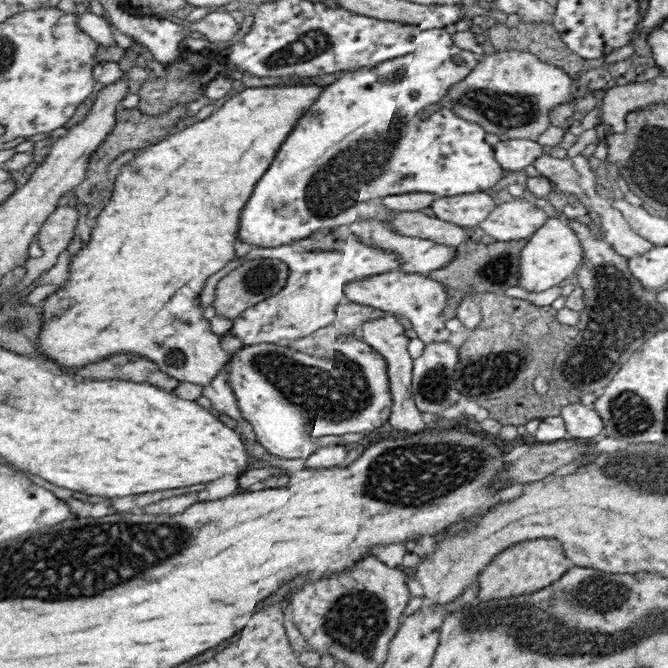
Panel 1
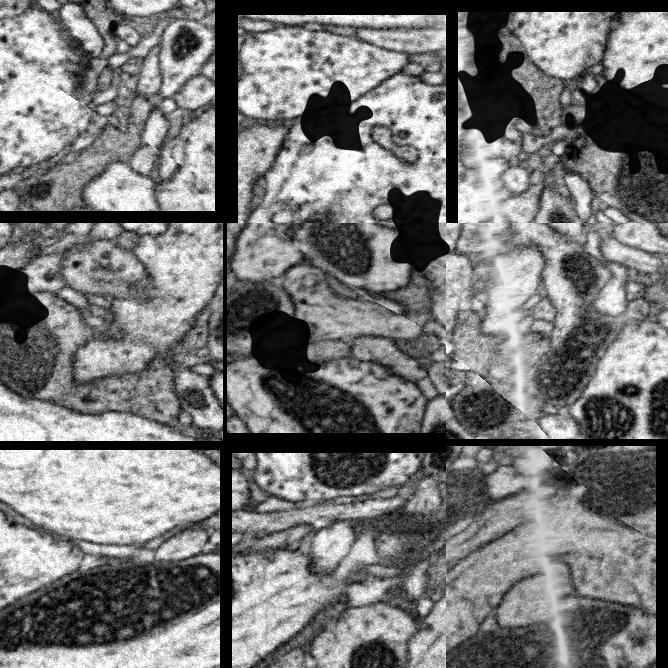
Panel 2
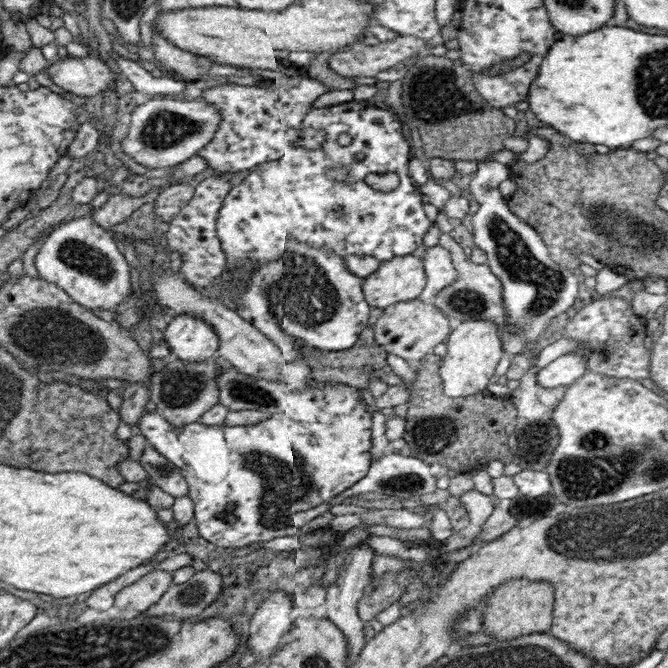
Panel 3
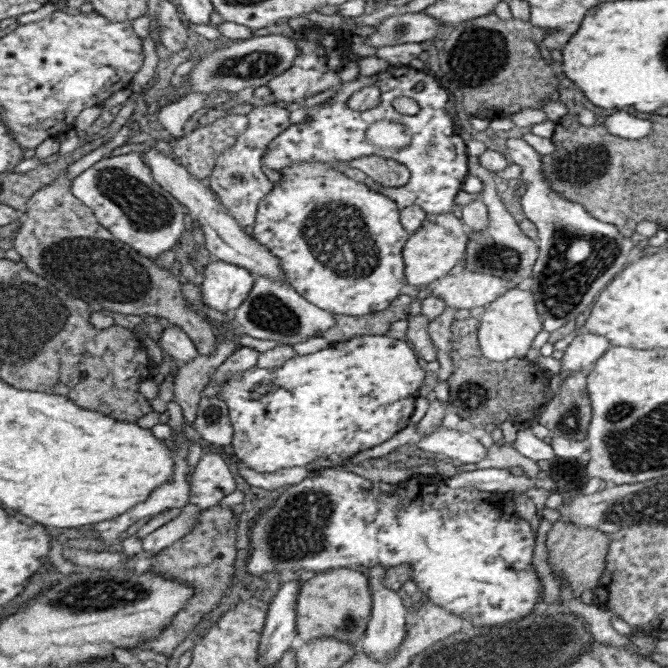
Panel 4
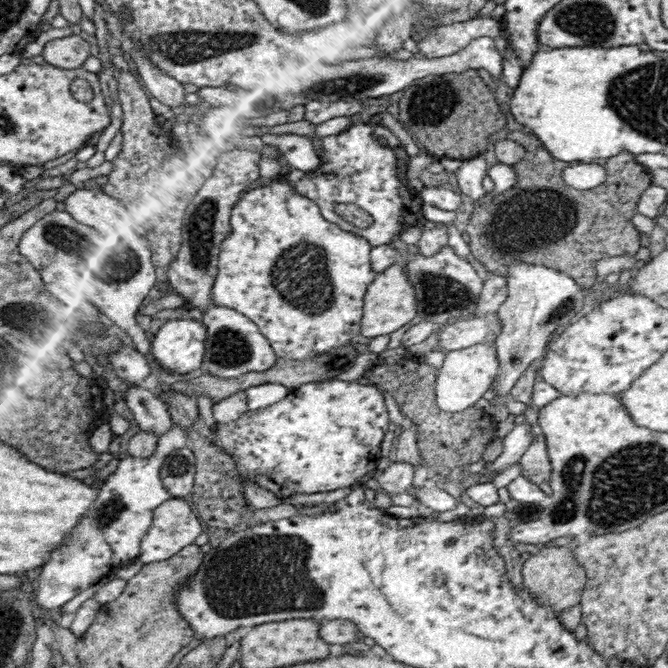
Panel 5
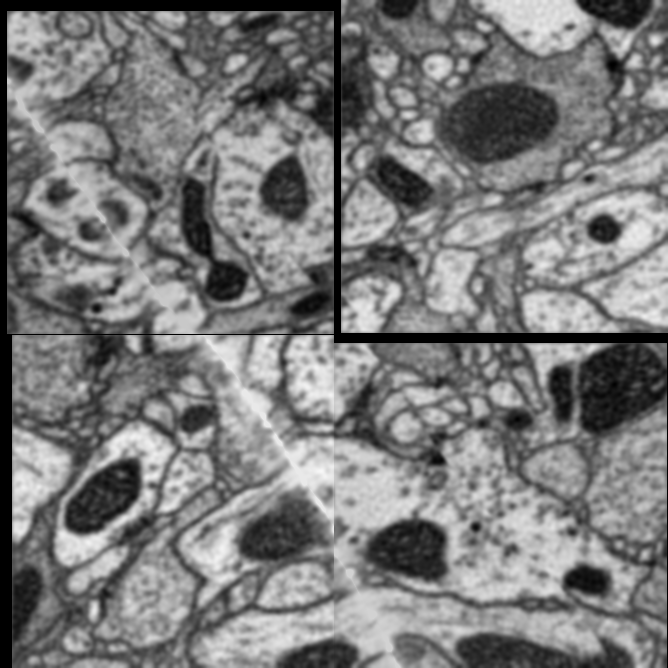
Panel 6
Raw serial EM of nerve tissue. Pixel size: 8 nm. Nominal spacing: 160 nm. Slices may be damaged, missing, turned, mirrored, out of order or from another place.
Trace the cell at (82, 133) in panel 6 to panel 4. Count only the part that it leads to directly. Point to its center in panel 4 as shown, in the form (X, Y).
(223, 237)

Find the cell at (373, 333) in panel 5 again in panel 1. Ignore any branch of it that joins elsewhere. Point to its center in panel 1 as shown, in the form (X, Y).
(467, 210)

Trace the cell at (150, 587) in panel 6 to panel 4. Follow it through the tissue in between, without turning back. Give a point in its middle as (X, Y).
(204, 559)

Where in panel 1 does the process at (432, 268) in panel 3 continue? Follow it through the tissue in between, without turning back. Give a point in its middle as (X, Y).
(514, 221)

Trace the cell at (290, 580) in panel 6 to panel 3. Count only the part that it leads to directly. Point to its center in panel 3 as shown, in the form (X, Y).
(306, 659)

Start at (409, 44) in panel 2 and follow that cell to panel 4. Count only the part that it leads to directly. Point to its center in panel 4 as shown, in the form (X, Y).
(464, 3)

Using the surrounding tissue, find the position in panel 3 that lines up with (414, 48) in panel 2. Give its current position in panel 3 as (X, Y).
(358, 74)

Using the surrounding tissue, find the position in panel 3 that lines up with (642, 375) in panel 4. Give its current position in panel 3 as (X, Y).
(601, 407)

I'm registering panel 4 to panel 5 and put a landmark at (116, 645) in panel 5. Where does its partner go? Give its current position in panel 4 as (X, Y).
(156, 600)

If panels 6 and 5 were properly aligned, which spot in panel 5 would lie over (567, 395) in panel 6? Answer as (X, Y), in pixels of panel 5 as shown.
(583, 488)

